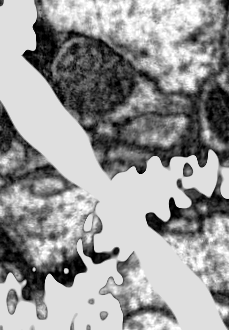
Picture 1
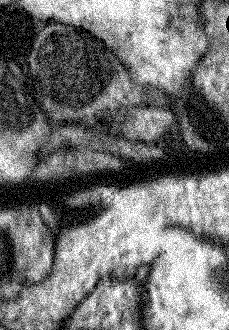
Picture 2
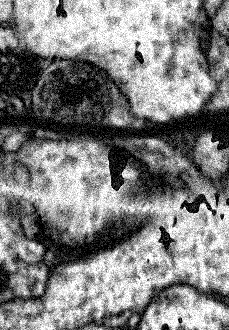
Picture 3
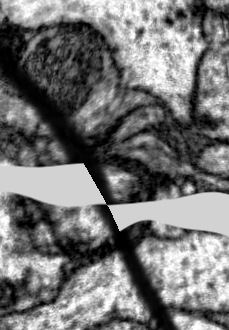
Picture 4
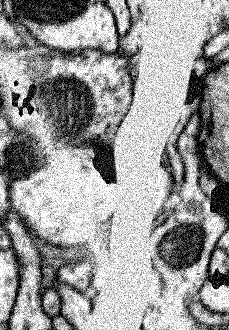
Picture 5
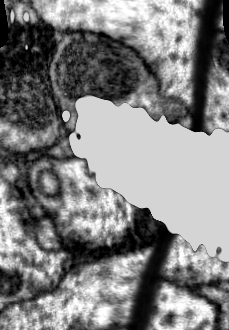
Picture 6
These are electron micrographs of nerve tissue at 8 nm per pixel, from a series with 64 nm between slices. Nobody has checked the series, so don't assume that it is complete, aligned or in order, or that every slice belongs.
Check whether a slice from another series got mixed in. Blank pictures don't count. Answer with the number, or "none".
5

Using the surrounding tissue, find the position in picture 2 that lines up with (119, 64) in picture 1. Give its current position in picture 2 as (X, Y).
(101, 52)

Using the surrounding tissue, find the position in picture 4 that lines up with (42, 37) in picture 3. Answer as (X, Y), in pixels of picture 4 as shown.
(25, 8)

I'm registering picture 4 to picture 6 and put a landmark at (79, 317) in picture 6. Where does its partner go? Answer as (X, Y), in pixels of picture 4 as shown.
(83, 318)

